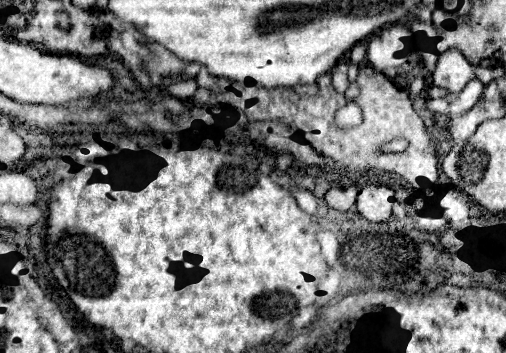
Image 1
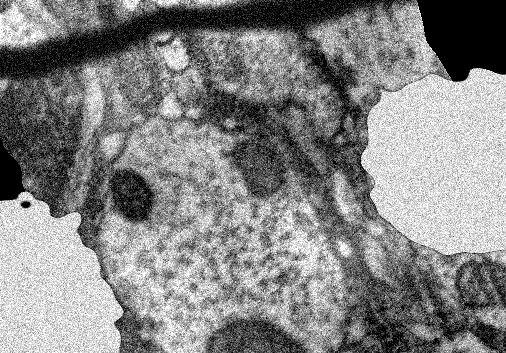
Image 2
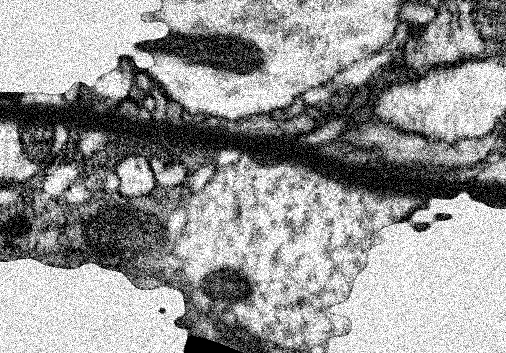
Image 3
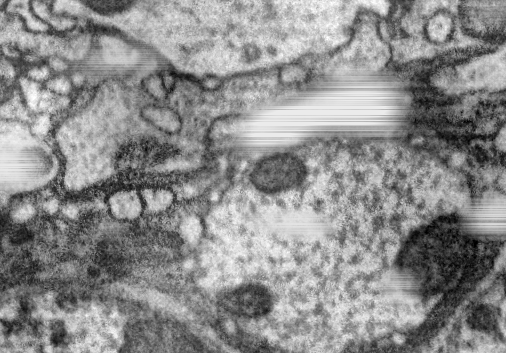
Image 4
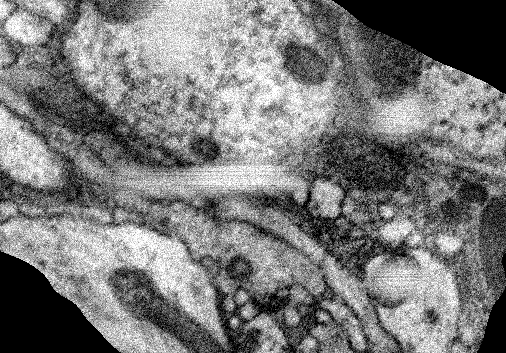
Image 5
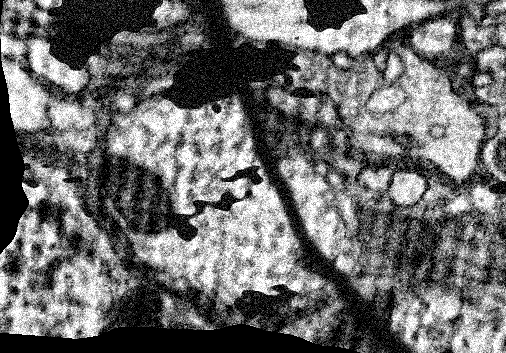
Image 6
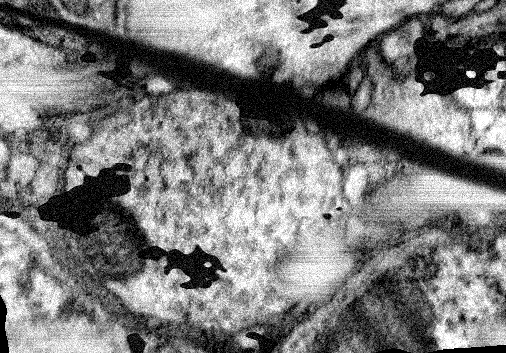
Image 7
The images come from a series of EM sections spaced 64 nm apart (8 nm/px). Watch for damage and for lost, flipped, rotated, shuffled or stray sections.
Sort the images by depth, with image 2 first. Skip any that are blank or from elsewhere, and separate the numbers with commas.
2, 7, 4, 6, 1, 3, 5

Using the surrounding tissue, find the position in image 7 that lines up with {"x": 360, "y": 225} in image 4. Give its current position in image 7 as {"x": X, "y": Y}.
{"x": 186, "y": 197}

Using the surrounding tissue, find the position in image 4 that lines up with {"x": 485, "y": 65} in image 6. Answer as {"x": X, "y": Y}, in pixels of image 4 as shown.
{"x": 64, "y": 75}

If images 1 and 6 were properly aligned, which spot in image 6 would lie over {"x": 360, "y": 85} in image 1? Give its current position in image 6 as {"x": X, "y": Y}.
{"x": 402, "y": 68}

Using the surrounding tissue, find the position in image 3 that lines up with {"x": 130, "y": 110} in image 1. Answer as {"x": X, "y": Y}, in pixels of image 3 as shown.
{"x": 371, "y": 138}

